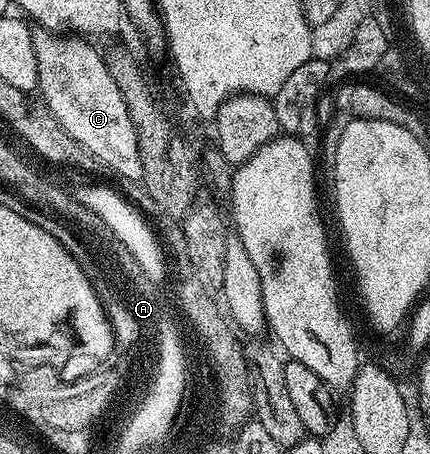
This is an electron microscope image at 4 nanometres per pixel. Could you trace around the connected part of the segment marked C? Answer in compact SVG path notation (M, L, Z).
M44 27L33 31L34 54L38 58L38 96L41 96L43 107L56 121L78 142L89 157L101 160L112 172L117 172L124 180L139 181L142 177L142 154L138 154L138 138L134 134L134 122L130 122L130 114L126 110L126 102L122 102L122 94L108 73L105 57L100 56L87 39L76 34L57 34Z

